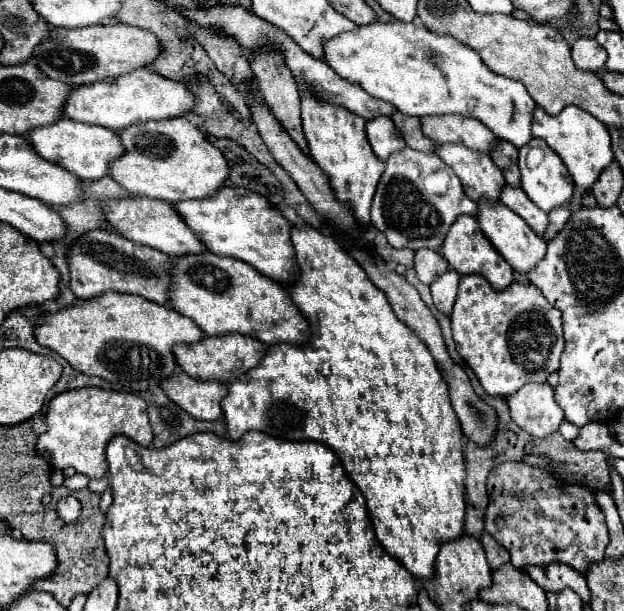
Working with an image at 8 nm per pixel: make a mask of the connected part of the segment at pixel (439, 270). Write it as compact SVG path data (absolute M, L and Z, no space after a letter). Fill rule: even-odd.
M420 249L416 251L416 259L414 259L414 269L418 273L418 279L424 285L432 285L436 277L440 277L444 271L450 269L448 261L438 255L436 251L428 251L428 249Z

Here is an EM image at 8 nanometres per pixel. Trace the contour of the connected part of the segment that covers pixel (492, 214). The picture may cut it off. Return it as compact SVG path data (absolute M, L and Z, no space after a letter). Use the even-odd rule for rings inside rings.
M478 203L476 219L480 223L480 229L488 237L488 241L510 263L514 271L528 273L546 255L546 241L540 239L540 235L532 231L532 227L528 227L514 211L508 211L508 207L504 207L502 203L496 203L496 207L488 207L488 203Z

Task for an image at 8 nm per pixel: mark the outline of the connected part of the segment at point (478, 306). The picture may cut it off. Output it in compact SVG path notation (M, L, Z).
M462 275L458 285L458 297L454 303L454 311L450 315L454 341L460 357L480 379L484 391L488 395L510 397L524 383L536 381L544 383L546 377L558 371L558 361L564 351L564 335L562 335L562 313L552 307L542 291L532 283L510 283L504 291L494 291L490 283L482 275Z

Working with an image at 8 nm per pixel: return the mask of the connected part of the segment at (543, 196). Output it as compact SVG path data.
M532 139L528 145L524 145L520 149L518 155L518 167L520 167L520 185L524 189L524 193L542 209L542 211L552 211L554 207L566 205L572 197L574 191L574 181L570 177L570 173L566 171L566 165L562 163L562 159L542 141L542 139Z

